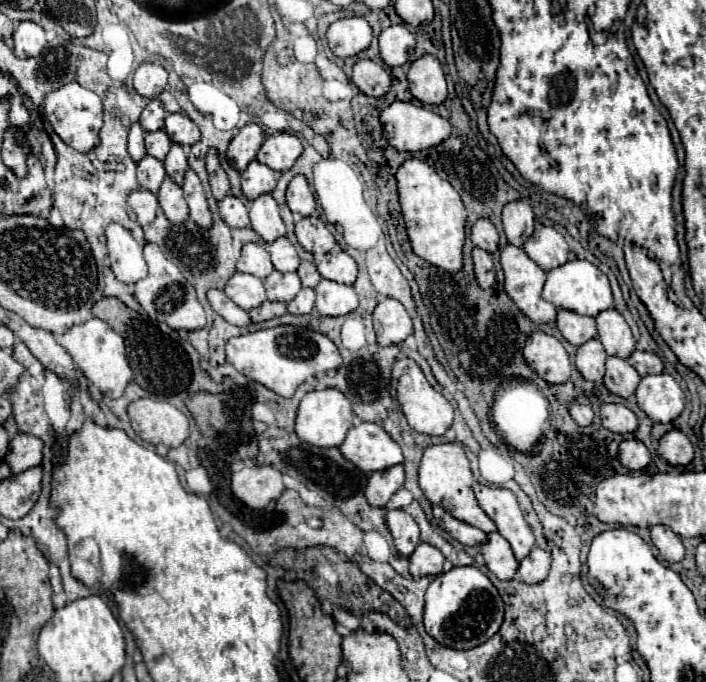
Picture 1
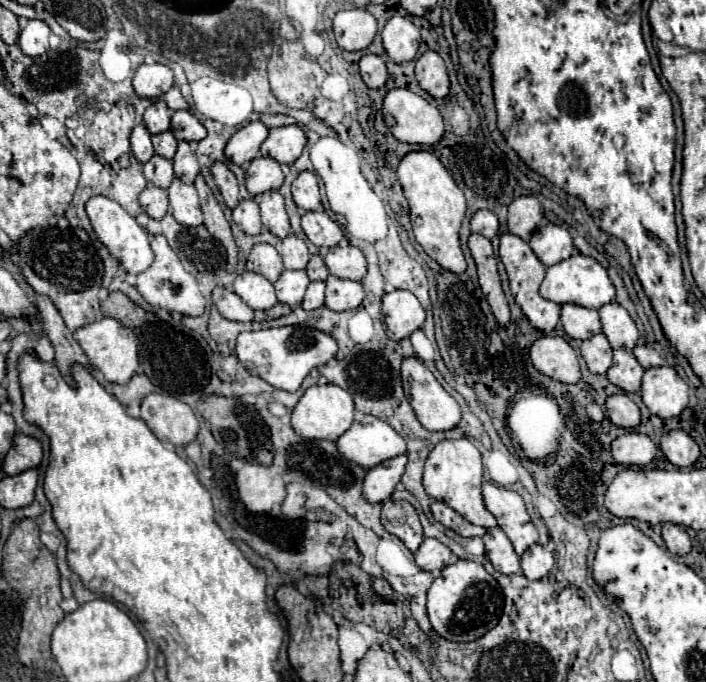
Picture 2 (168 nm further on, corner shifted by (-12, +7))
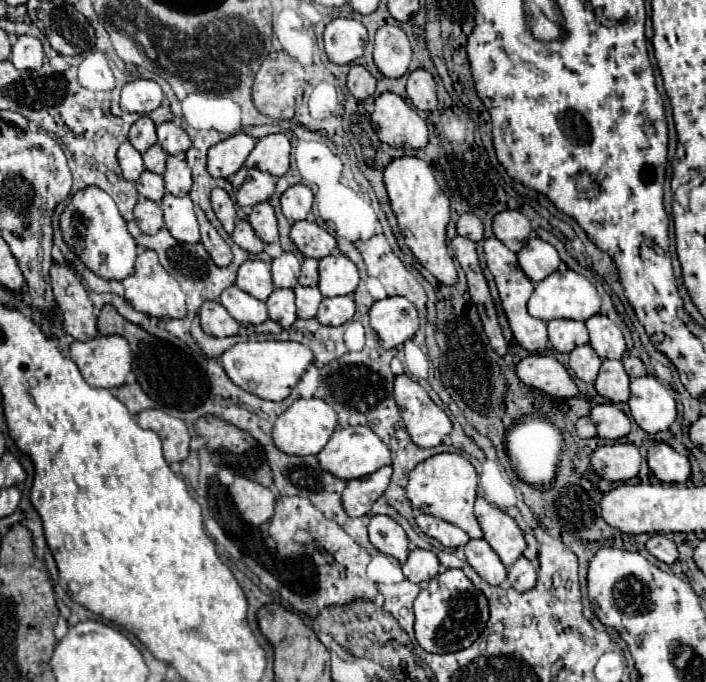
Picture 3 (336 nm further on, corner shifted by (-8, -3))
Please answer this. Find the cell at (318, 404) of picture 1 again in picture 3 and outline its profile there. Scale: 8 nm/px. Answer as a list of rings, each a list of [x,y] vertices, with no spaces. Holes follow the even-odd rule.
[[[298,398],[292,402],[290,408],[286,408],[274,422],[272,426],[272,440],[276,444],[278,450],[286,452],[286,454],[296,454],[296,456],[308,456],[308,454],[316,454],[320,452],[320,448],[324,448],[324,444],[330,440],[332,432],[336,430],[338,420],[336,420],[336,412],[320,398]]]

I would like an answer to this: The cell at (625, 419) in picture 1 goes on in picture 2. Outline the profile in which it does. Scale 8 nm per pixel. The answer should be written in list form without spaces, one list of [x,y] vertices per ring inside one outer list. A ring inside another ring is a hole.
[[[626,394],[610,396],[604,408],[610,422],[620,428],[636,428],[640,424],[640,410],[634,404],[634,400],[630,400]]]

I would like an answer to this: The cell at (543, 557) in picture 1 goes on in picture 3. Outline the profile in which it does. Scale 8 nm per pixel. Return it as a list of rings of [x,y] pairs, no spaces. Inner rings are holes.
[[[520,556],[512,564],[512,568],[508,568],[508,582],[518,592],[526,592],[528,588],[532,588],[532,584],[536,584],[536,576],[538,576],[538,570],[524,556]]]

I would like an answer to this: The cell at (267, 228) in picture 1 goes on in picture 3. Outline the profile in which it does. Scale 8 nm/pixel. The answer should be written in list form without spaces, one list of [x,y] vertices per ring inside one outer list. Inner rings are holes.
[[[260,202],[252,208],[252,212],[248,214],[248,222],[254,228],[256,236],[260,236],[260,240],[268,242],[278,242],[278,224],[276,224],[276,216],[274,210],[268,202]]]

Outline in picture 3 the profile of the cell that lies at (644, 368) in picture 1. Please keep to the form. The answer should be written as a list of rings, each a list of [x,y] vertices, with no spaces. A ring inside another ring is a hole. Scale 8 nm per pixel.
[[[624,356],[622,358],[622,364],[628,372],[630,378],[638,378],[638,376],[646,376],[646,366],[642,364],[640,358],[634,358],[634,356]]]

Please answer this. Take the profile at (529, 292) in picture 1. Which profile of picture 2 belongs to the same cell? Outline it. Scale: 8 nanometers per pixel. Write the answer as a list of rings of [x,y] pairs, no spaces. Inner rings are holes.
[[[504,234],[500,238],[500,258],[504,262],[504,268],[506,268],[506,274],[510,280],[510,292],[514,294],[516,304],[522,308],[522,312],[528,316],[528,320],[534,328],[542,330],[544,334],[550,334],[560,320],[560,304],[554,304],[554,302],[542,298],[538,292],[538,288],[544,280],[544,274],[546,274],[546,266],[538,260],[538,256],[530,248],[530,244],[514,234]]]

